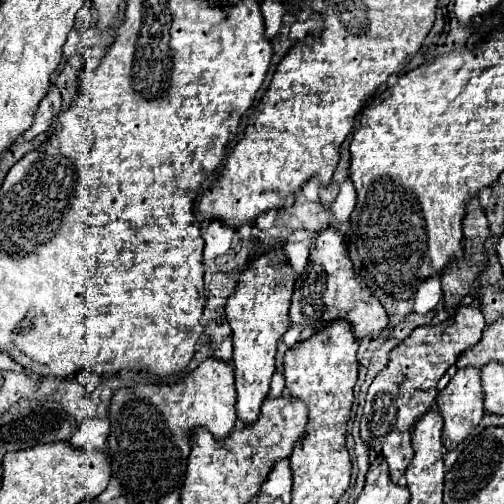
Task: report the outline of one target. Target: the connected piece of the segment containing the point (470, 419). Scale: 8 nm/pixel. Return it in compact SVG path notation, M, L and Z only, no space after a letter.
M466 368L456 370L456 374L450 378L448 386L438 394L436 398L438 410L444 418L444 432L442 432L442 444L446 450L454 450L482 420L484 406L482 406L482 388L480 388L480 370Z

